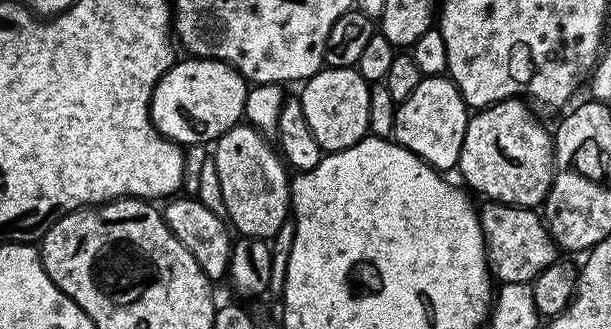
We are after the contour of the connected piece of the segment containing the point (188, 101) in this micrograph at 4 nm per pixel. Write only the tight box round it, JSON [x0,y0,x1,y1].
[149,56,250,148]

